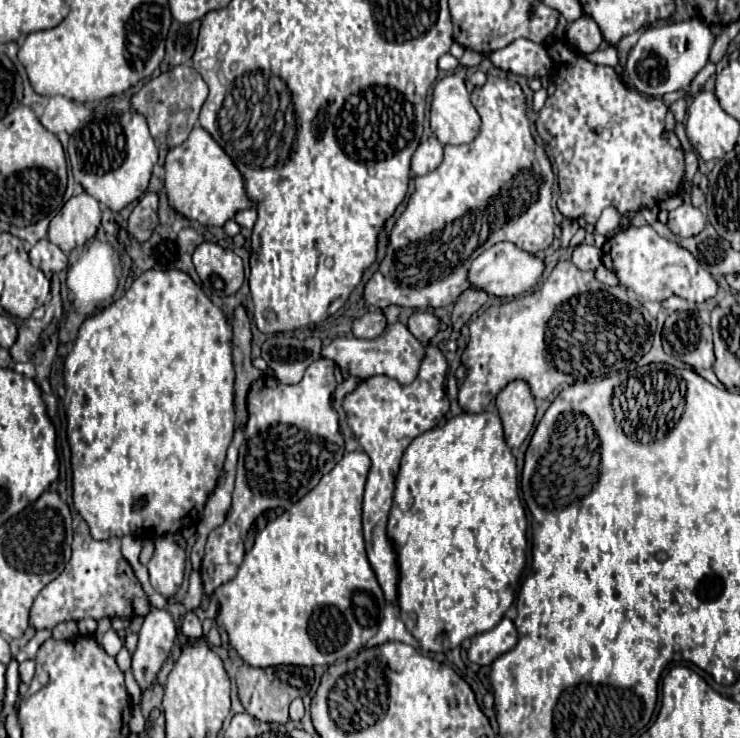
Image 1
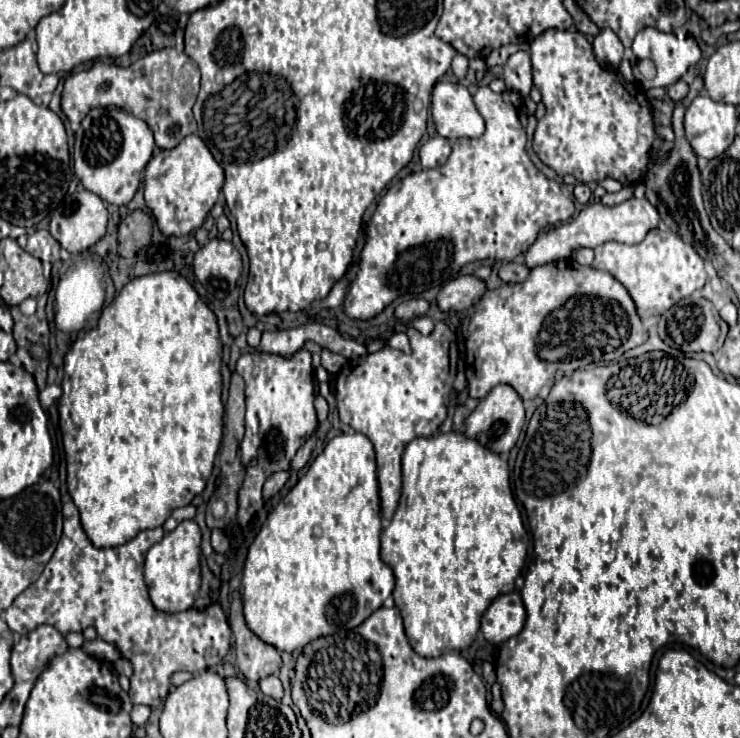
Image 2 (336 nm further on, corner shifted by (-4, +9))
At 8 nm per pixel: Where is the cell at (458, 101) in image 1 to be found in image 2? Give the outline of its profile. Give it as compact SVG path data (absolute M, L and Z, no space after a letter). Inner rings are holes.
M438 81L434 85L432 119L438 135L450 141L480 137L484 133L484 119L478 113L470 91L460 81Z

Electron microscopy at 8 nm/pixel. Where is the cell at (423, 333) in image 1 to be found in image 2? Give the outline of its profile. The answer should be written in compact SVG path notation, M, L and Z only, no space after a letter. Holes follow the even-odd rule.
M472 275L456 277L440 289L436 303L440 311L462 311L462 309L472 307L474 301L484 295L484 291L486 287L480 279Z

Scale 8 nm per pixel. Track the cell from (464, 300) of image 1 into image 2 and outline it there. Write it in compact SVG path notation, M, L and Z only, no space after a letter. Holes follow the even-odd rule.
M502 263L498 269L498 277L504 283L520 283L528 277L528 273L530 273L530 269L522 263Z

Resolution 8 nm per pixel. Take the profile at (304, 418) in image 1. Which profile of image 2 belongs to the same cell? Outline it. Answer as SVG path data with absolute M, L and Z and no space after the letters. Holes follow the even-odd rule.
M302 349L292 359L254 351L238 359L236 371L246 381L246 435L240 445L240 459L244 465L244 481L238 489L238 515L226 533L244 529L250 519L264 507L262 487L276 471L290 471L290 463L304 441L318 429L314 409L314 367L312 353ZM256 459L256 465L250 461Z

